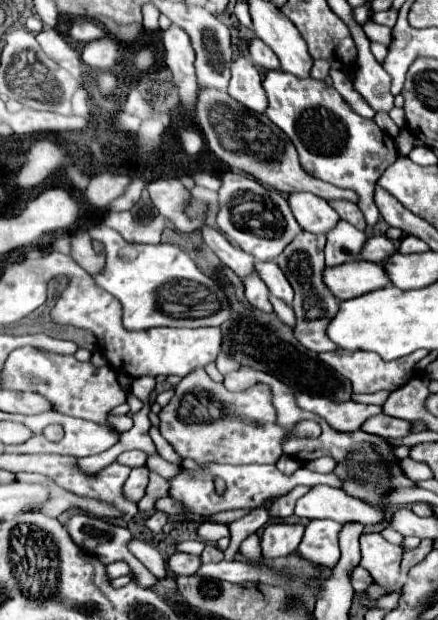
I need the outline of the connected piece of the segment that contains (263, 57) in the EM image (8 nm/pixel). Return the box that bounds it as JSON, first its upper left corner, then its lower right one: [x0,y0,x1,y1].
[250,39,280,69]

